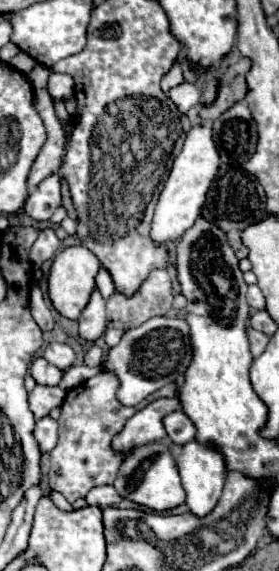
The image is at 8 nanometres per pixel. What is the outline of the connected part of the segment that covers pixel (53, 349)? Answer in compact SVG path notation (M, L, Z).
M50 343L44 351L44 359L48 363L52 363L54 367L58 367L60 371L66 371L68 367L72 367L74 363L74 351L70 345L64 343Z

